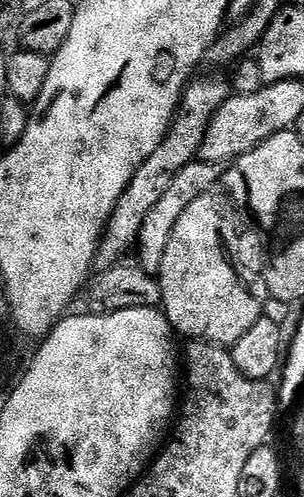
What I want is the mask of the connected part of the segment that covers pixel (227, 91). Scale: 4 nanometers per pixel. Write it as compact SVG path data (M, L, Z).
M221 73L213 74L217 75L198 74L189 80L184 93L181 94L181 103L173 115L173 122L169 124L169 132L163 137L159 149L155 149L155 153L151 153L151 157L147 157L147 161L143 161L143 165L139 165L139 169L127 185L123 197L119 197L109 218L109 223L105 226L105 234L101 236L101 246L97 248L95 263L98 268L110 267L112 263L128 256L136 248L139 229L143 229L143 221L147 221L147 213L151 213L151 209L157 204L159 197L163 197L163 193L167 193L167 185L171 185L171 181L175 181L175 173L179 173L179 169L183 169L200 156L203 137L207 137L207 125L211 125L211 117L215 117L217 110L227 102L231 94L230 80L226 76L224 79Z

